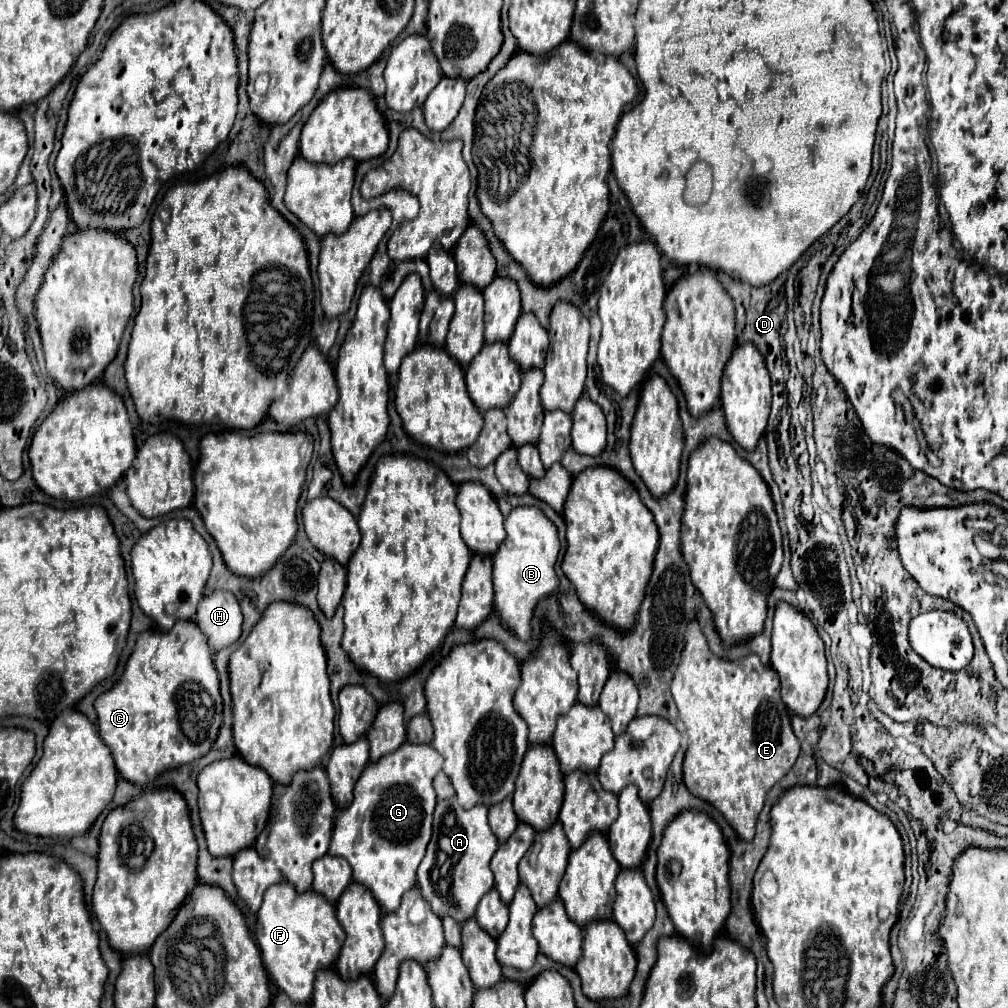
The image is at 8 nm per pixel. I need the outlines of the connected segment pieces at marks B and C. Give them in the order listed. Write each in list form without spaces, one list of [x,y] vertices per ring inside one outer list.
[[[534,506],[514,508],[506,520],[506,540],[500,544],[498,552],[492,556],[494,560],[494,608],[502,620],[520,640],[530,640],[530,620],[542,598],[548,598],[558,588],[556,576],[556,560],[560,552],[560,538],[556,526],[544,516],[542,510]]]
[[[178,620],[168,632],[142,632],[136,648],[126,662],[120,682],[108,692],[100,694],[94,702],[98,712],[100,738],[110,746],[120,776],[132,784],[148,784],[164,770],[180,768],[192,760],[206,756],[218,738],[222,726],[222,696],[218,670],[214,668],[206,636],[198,624],[190,620]]]

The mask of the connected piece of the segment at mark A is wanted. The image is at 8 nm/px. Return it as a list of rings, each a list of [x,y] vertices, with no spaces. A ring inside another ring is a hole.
[[[456,798],[436,804],[434,830],[418,868],[418,884],[438,916],[452,916],[458,922],[474,918],[478,900],[494,886],[490,860],[496,850],[498,840],[488,826],[488,808],[464,810]]]

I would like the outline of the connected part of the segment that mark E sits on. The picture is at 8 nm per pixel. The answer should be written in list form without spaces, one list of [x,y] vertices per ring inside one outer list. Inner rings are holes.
[[[690,624],[686,648],[682,650],[682,660],[672,680],[672,696],[680,710],[680,718],[688,728],[690,744],[684,758],[684,784],[688,792],[720,810],[742,840],[752,840],[768,790],[786,776],[800,754],[800,742],[790,726],[790,712],[780,700],[778,674],[770,666],[764,666],[756,654],[740,660],[718,658],[710,652],[700,626]]]

